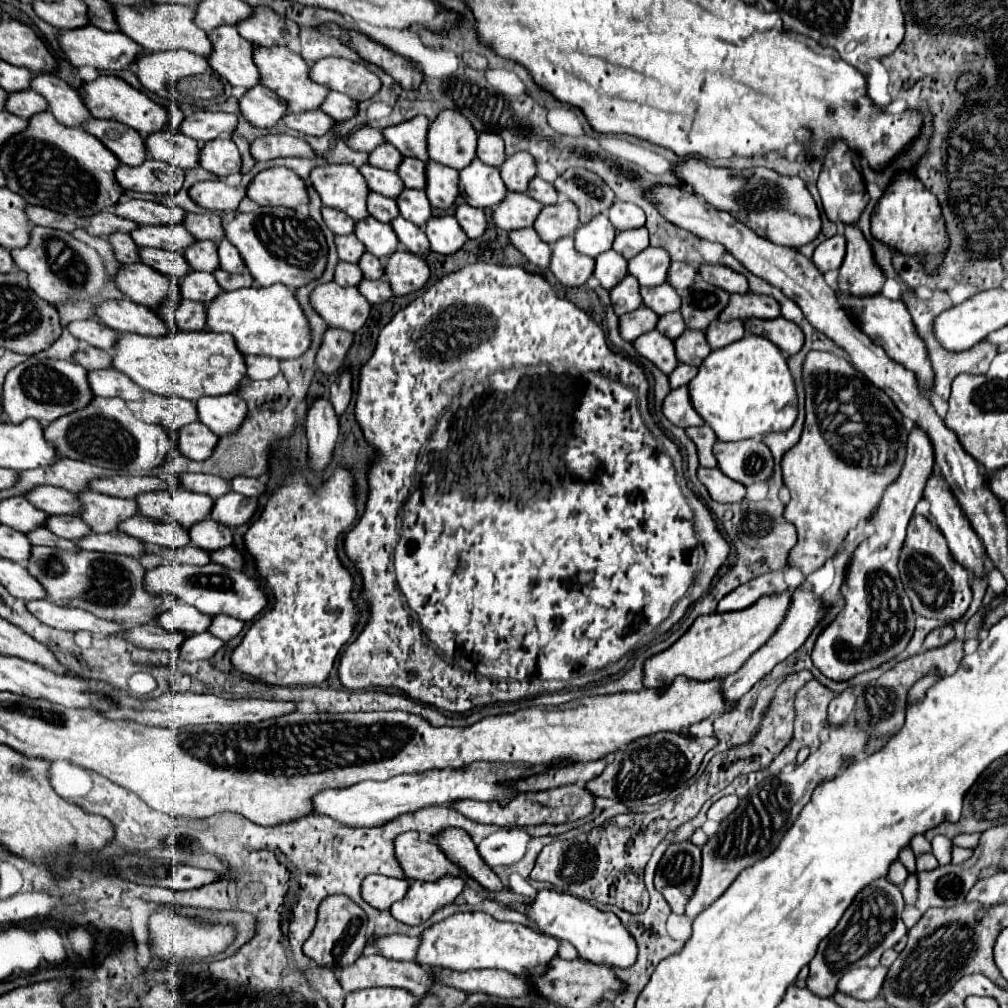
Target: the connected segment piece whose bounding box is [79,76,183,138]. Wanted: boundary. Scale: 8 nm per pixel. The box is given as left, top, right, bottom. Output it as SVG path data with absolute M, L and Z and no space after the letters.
M99 76L93 82L85 82L79 92L81 92L81 100L85 102L85 106L93 118L123 122L123 124L131 126L133 130L137 130L143 138L157 132L157 130L163 130L163 128L177 130L183 120L183 112L179 108L173 108L173 114L169 114L163 106L155 104L143 92L135 90L133 86L129 86L125 80L121 80L117 76Z

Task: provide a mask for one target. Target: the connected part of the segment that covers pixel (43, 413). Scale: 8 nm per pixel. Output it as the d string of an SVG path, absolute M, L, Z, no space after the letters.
M29 356L5 376L1 394L3 418L7 422L23 422L25 418L35 418L45 426L59 416L65 416L71 410L79 410L81 406L89 404L89 398L93 398L93 394L89 390L87 370L83 366L71 360L41 360L37 356Z

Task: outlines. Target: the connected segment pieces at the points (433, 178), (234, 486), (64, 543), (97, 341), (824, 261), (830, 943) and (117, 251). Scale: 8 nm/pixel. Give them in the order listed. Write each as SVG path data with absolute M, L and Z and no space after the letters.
M429 160L425 166L425 178L427 178L427 198L431 202L431 206L435 208L449 208L459 190L457 190L457 170L449 168L449 166L441 166L439 162Z
M247 476L231 478L229 486L233 492L239 492L243 496L261 496L265 492L265 484L261 484L257 478L247 478Z
M45 526L41 528L35 528L31 532L25 534L27 540L35 546L35 544L41 544L41 546L57 546L57 548L63 548L63 550L77 550L75 542L69 542L69 540L63 540L63 538L57 538L53 532L49 532Z
M89 318L89 320L77 320L77 322L71 322L69 326L69 332L83 344L91 344L95 348L113 348L115 340L117 340L117 334L115 330L103 326L101 322Z
M835 234L833 238L821 242L815 248L813 262L821 272L825 272L825 270L831 270L831 268L839 268L841 262L843 262L843 256L845 256L845 236Z
M877 878L873 884L865 886L845 910L833 932L821 940L817 954L809 964L807 988L821 998L829 998L837 990L837 980L847 970L855 966L877 966L881 954L893 948L907 934L907 928L901 920L903 906L905 900L901 890L887 878Z
M113 232L107 236L111 248L113 248L113 254L115 258L121 262L121 264L131 264L131 262L137 262L137 244L131 240L129 234L121 234L121 232Z

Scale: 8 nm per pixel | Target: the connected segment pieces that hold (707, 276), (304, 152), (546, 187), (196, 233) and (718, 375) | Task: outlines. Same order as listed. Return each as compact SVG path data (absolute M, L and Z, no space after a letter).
M701 264L699 266L699 276L713 284L713 286L719 286L723 288L725 292L729 294L745 294L747 292L747 282L745 282L745 276L737 274L735 270L723 266L723 264Z
M265 134L251 142L251 156L255 160L271 160L277 156L297 156L297 158L313 158L313 150L301 138L289 134Z
M541 178L529 180L527 194L529 194L533 200L541 202L541 204L553 204L553 202L557 202L557 192L555 192L553 184L549 184L549 182L541 180Z
M187 212L183 226L189 230L189 234L195 240L215 240L223 238L221 230L221 216L217 212L203 212L203 214L193 214Z
M745 334L741 340L719 350L713 350L701 362L697 376L687 384L687 388L693 408L713 428L719 440L743 440L757 438L767 432L783 432L791 428L791 424L797 418L797 394L785 356L777 350L777 346L773 346L773 342L761 336Z

